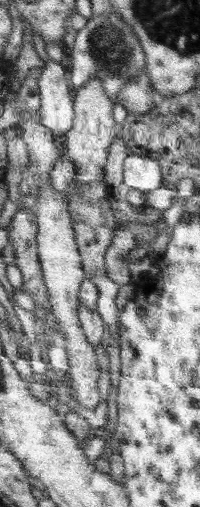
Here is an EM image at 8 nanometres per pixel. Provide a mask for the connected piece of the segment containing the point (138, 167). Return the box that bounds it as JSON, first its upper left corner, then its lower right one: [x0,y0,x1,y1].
[123,153,162,195]

